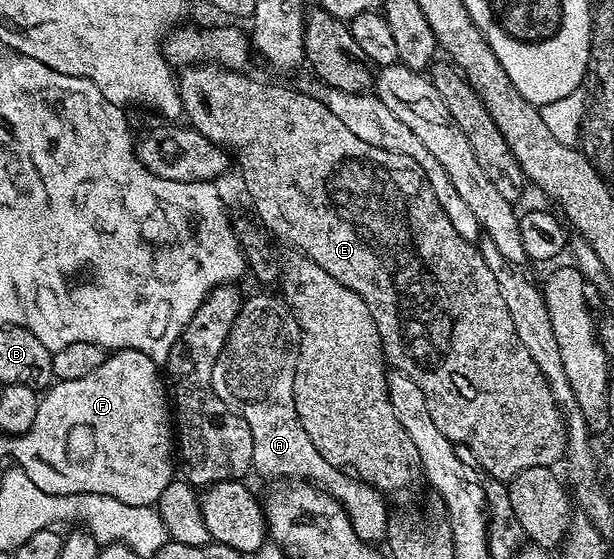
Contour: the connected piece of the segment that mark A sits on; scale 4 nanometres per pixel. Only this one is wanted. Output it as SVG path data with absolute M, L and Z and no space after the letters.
M277 295L254 296L245 301L238 317L232 322L228 338L216 358L216 366L212 366L212 386L214 393L229 408L234 409L238 415L248 422L248 430L252 430L252 454L254 455L253 471L262 476L271 476L278 480L281 476L287 476L290 482L313 482L317 487L327 491L343 508L346 509L346 517L352 522L356 534L367 542L385 541L387 497L377 488L371 488L369 484L362 483L353 475L347 474L343 469L329 464L312 446L312 438L304 434L304 426L300 426L296 414L296 402L294 401L294 375L296 374L296 358L298 357L298 343L302 341L302 331L298 329L298 320L294 313Z

